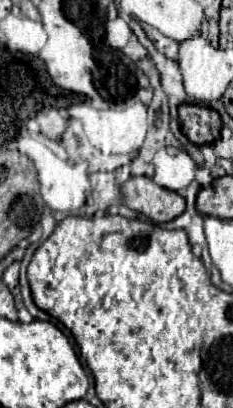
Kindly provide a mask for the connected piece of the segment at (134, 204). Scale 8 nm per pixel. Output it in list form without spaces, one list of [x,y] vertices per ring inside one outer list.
[[[147,176],[131,178],[123,184],[123,200],[131,210],[137,210],[153,222],[169,222],[185,212],[185,198],[155,184]]]

